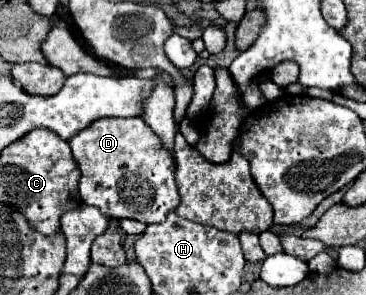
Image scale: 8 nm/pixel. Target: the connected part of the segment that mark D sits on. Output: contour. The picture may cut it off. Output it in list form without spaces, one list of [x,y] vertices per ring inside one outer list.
[[[101,118],[69,140],[81,170],[79,194],[85,204],[97,206],[107,218],[133,218],[145,224],[163,220],[179,202],[173,170],[175,162],[159,148],[159,138],[135,118]]]

